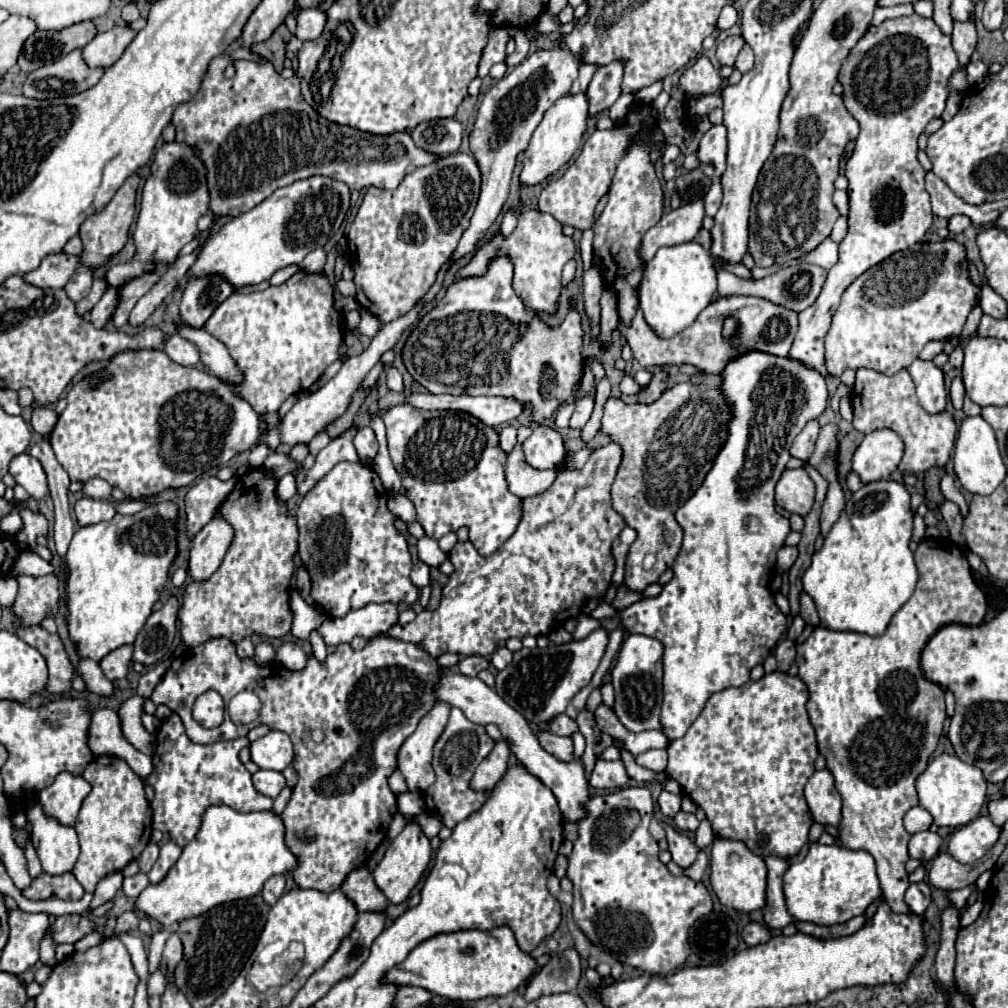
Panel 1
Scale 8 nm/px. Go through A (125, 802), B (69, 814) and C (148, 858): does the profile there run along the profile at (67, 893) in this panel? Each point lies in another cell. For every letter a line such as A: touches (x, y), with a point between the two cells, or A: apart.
A: touches (77, 881)
B: apart
C: apart

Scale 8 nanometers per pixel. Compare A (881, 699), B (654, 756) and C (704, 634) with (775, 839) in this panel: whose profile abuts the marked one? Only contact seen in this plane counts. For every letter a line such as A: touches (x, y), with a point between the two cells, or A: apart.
A: touches (808, 713)
B: touches (666, 758)
C: touches (703, 708)

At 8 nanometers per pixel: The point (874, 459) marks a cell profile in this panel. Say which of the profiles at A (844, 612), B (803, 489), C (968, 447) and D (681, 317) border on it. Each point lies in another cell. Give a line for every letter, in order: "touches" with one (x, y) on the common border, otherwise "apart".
A: touches (878, 479)
B: apart
C: apart
D: apart

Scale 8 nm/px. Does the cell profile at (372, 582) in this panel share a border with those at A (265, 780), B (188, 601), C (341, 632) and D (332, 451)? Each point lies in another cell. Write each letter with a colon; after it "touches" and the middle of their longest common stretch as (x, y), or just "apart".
A: apart
B: touches (297, 536)
C: touches (362, 607)
D: touches (331, 469)

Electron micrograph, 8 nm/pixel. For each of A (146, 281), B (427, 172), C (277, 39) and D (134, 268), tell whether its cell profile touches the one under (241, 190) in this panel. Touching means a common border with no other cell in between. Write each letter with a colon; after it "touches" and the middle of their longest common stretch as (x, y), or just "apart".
A: apart
B: touches (403, 178)
C: touches (277, 70)
D: touches (203, 165)

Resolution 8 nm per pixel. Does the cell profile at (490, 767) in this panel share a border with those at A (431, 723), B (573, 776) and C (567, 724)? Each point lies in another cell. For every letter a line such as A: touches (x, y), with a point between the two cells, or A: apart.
A: apart
B: touches (507, 744)
C: apart

